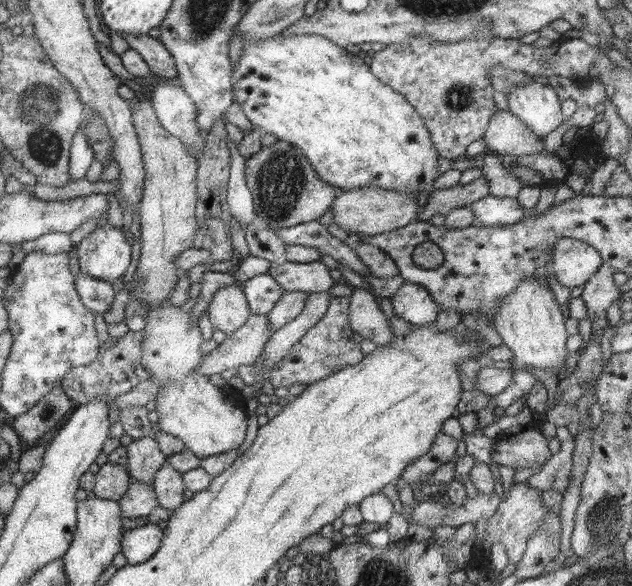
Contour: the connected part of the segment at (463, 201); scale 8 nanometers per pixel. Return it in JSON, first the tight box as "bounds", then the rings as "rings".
{"bounds":[416,175,490,222],"rings":[[[481,175],[476,181],[450,188],[432,189],[416,221],[428,222],[436,214],[448,215],[453,209],[470,206],[474,201],[490,195],[488,177]]]}

